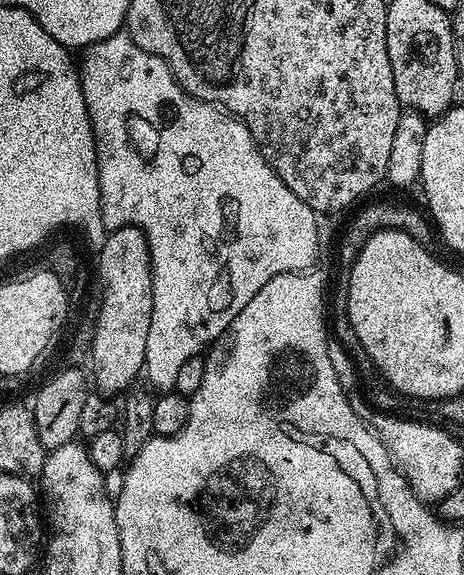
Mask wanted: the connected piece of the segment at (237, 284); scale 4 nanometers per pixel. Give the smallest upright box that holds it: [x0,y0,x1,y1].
[78,33,320,393]

